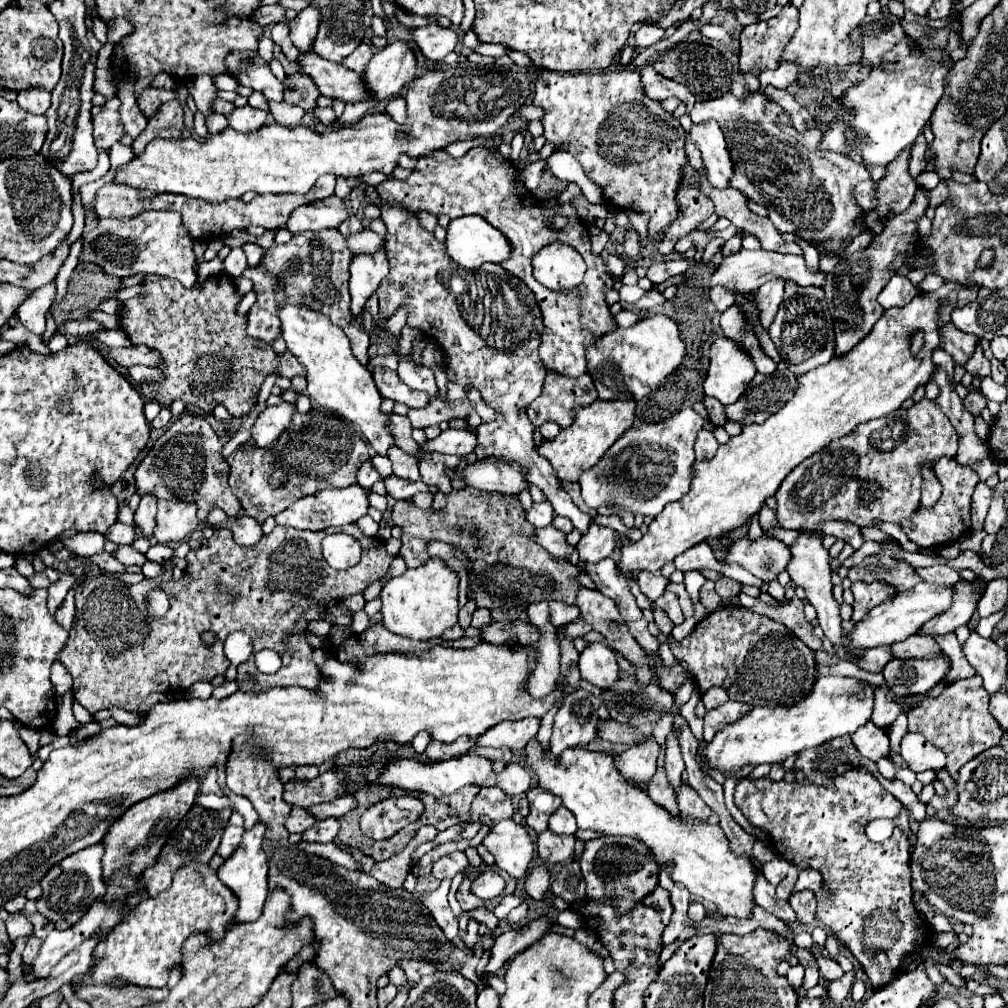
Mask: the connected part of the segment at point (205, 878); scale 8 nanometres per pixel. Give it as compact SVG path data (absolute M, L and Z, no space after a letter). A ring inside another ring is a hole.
M193 862L179 868L169 890L155 898L145 898L121 926L115 926L111 934L97 944L93 952L93 982L105 984L121 978L137 986L165 986L173 966L181 964L181 946L185 938L189 938L191 932L201 930L219 940L233 922L237 906L237 896L217 878L217 870L209 864Z

